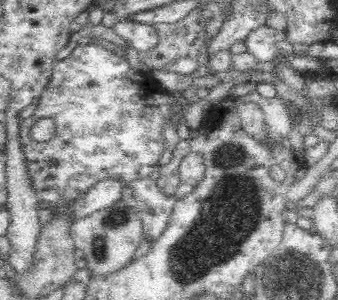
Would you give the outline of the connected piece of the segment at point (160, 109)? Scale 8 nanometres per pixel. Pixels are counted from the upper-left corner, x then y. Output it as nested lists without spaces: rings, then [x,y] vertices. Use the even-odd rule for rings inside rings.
[[[78,45],[69,57],[57,61],[47,87],[39,96],[35,112],[23,119],[22,146],[24,156],[28,157],[28,171],[37,189],[37,197],[42,205],[52,210],[68,199],[83,196],[94,183],[122,175],[123,181],[148,177],[160,169],[159,160],[166,146],[162,135],[162,123],[171,117],[171,106],[177,103],[176,94],[165,91],[150,73],[134,71],[127,58],[123,58],[102,46]],[[50,117],[56,125],[55,136],[50,141],[35,143],[30,140],[28,131],[38,119]],[[55,159],[57,164],[48,163]]]

